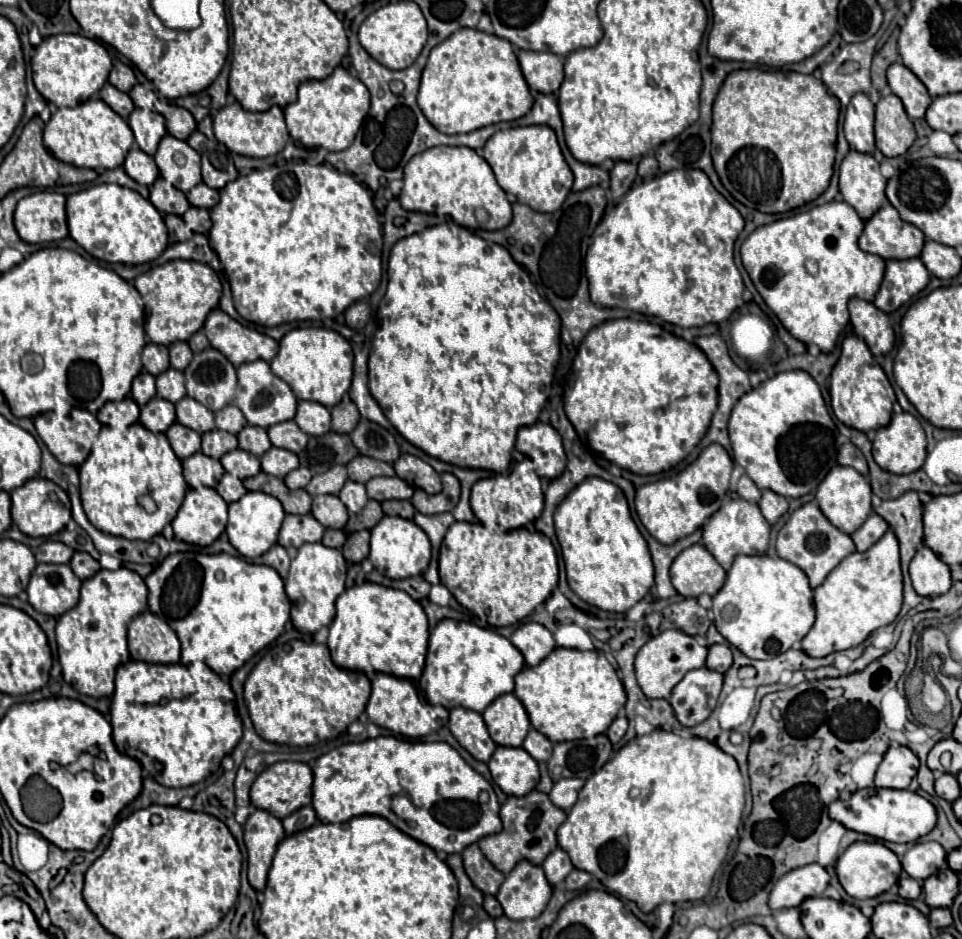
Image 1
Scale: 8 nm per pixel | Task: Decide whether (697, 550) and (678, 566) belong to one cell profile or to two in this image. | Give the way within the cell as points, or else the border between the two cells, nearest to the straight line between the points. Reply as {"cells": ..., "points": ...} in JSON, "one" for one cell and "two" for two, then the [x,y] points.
{"cells":"one","points":[[686,558]]}

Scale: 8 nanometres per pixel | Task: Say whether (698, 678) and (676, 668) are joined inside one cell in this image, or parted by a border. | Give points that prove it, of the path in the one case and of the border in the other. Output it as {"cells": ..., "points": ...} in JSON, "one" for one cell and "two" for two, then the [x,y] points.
{"cells":"two","points":[[669,700],[673,687],[677,685],[677,683],[681,681],[681,679],[689,671],[692,671],[693,669],[700,669],[701,667],[706,666]]}

